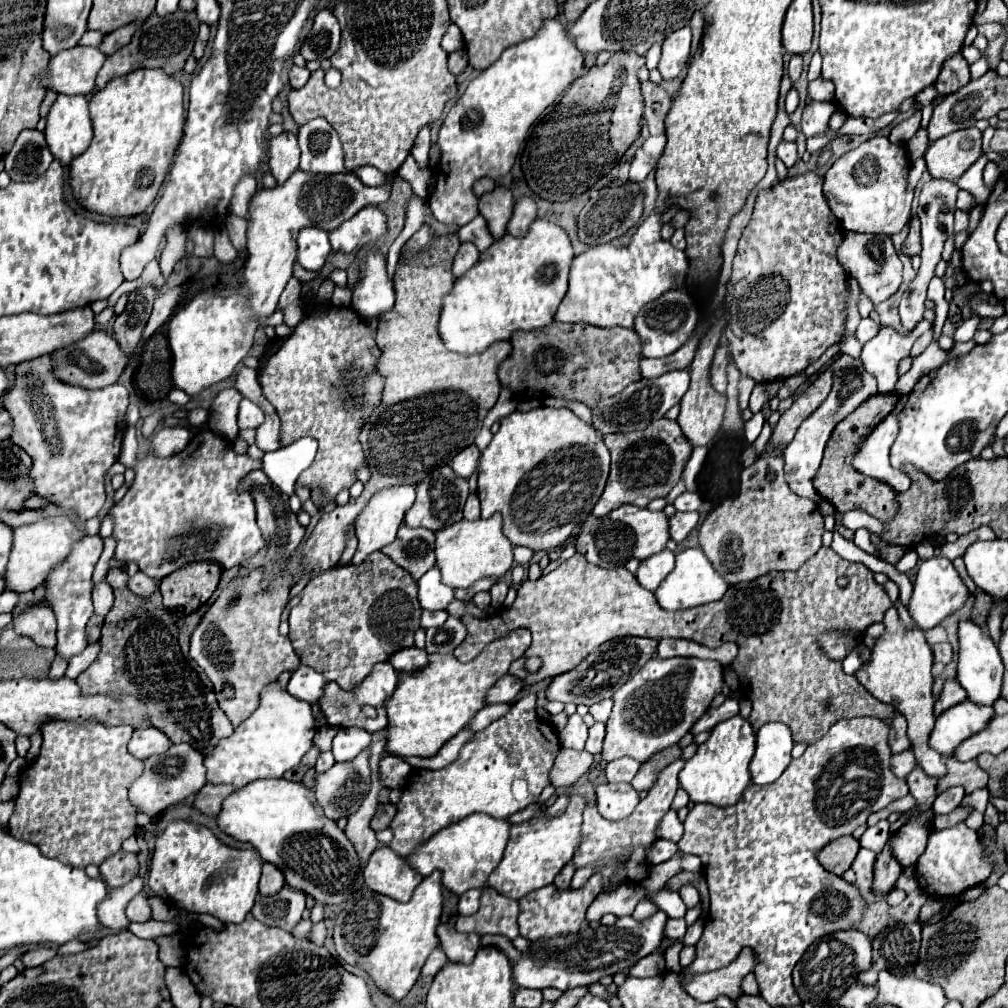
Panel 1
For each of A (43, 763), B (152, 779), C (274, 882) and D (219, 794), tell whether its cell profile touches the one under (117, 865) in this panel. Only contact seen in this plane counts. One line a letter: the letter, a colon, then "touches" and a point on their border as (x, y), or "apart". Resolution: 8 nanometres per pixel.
A: touches (109, 855)
B: apart
C: apart
D: apart

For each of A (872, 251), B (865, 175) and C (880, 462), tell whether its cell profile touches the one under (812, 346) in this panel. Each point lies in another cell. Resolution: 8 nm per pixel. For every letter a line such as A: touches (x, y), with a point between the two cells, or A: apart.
A: touches (838, 258)
B: touches (828, 205)
C: apart

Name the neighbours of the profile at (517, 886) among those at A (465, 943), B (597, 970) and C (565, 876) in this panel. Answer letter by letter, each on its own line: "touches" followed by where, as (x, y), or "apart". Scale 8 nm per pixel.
A: apart
B: apart
C: touches (561, 869)

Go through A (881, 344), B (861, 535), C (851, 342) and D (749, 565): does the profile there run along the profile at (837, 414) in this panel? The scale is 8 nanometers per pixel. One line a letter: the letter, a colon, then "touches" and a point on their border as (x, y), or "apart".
A: touches (870, 373)
B: apart
C: touches (849, 355)
D: touches (788, 484)

